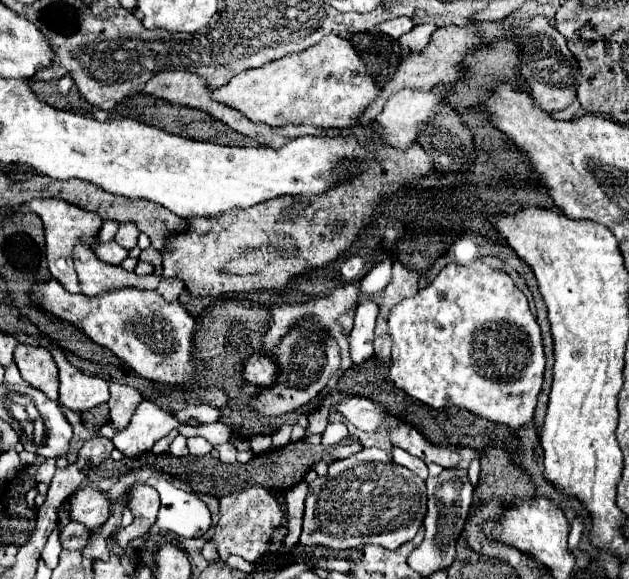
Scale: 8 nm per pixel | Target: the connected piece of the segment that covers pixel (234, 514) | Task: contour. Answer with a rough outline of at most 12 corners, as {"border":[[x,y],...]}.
{"border":[[263,486],[221,500],[211,542],[221,560],[255,562],[281,524]]}

